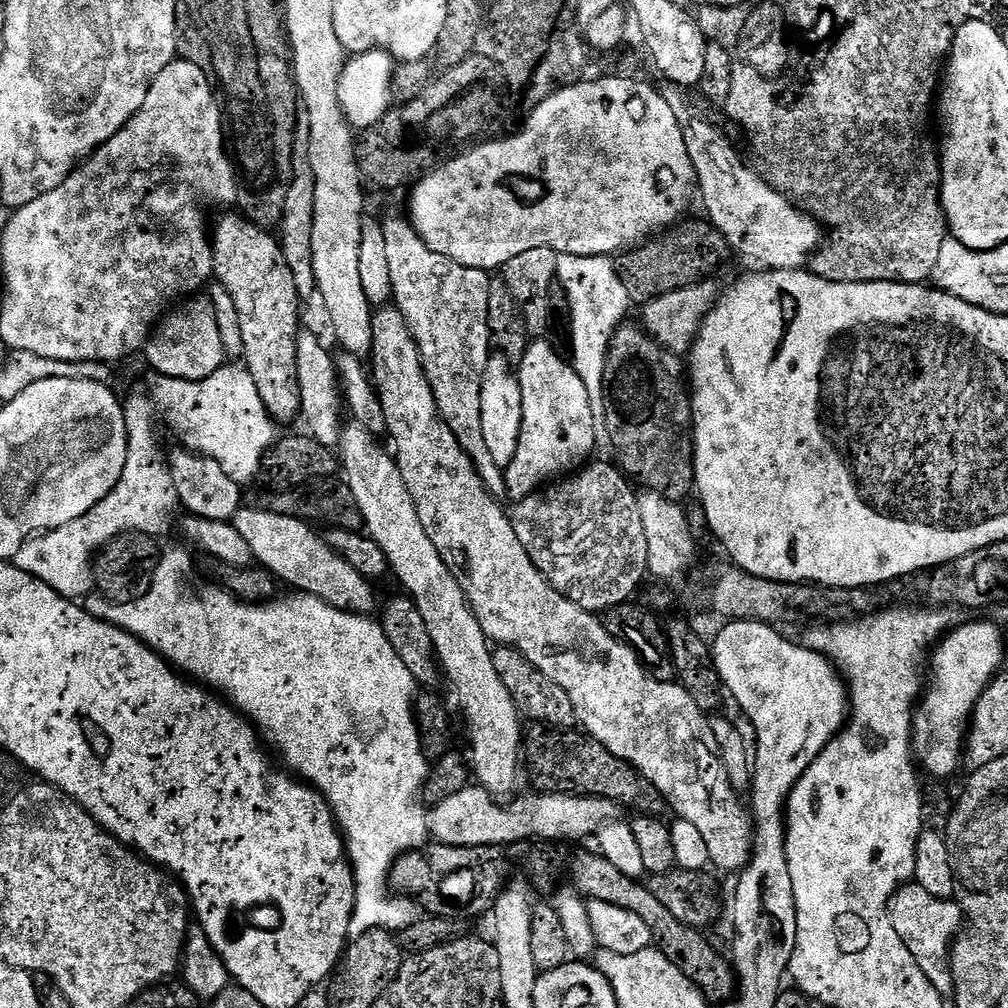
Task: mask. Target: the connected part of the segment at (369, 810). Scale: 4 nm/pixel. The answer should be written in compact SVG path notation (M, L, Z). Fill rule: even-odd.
M187 547L184 548L172 548L165 556L163 553L159 557L158 563L151 573L151 575L153 574L152 589L149 592L147 589L137 600L131 600L125 604L117 604L103 594L92 594L86 600L88 612L96 620L106 620L115 628L120 628L124 632L130 633L136 640L141 640L146 647L154 649L158 655L164 657L173 668L179 670L185 677L196 682L206 682L209 689L219 690L223 693L259 729L263 739L267 743L269 740L280 751L280 756L284 759L285 764L283 767L291 775L311 784L316 791L324 793L324 801L332 807L332 812L336 816L336 822L340 825L344 837L348 859L352 861L352 867L356 873L358 899L350 922L349 937L361 936L375 928L384 928L387 932L399 934L404 928L421 919L422 912L416 901L411 898L388 896L392 867L404 853L423 849L430 840L430 816L422 803L422 793L429 777L430 761L428 762L424 757L426 748L420 743L420 727L416 724L414 711L414 701L418 695L416 679L412 677L410 670L406 670L402 658L398 658L398 654L394 654L394 646L390 646L383 627L377 621L375 624L371 615L344 612L341 608L327 604L318 596L309 596L307 592L293 591L288 594L292 596L282 597L283 595L281 595L279 598L273 598L262 604L245 604L243 600L236 599L231 592L226 592L219 586L191 588L184 579L192 572L191 554L193 555L193 553Z

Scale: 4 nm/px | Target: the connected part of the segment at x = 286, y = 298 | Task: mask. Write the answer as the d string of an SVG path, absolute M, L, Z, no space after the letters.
M243 214L224 216L210 232L215 279L230 292L242 328L243 363L262 394L273 420L300 416L298 338L302 331L302 297L279 239Z

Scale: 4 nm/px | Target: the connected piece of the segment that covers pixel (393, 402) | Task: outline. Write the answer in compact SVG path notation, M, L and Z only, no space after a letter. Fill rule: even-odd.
M380 306L372 313L370 375L376 393L380 395L382 410L386 414L387 435L389 437L392 436L393 446L391 445L391 447L394 449L394 459L402 474L402 482L406 486L406 490L410 490L410 498L414 498L414 506L418 510L418 522L422 522L422 530L426 530L426 534L430 534L430 542L434 542L434 550L438 550L442 562L446 562L446 566L452 571L454 578L462 586L462 590L468 599L468 605L472 607L472 613L478 618L478 626L482 626L484 635L488 637L493 645L519 650L539 672L546 674L546 678L558 682L558 686L562 686L562 690L566 690L566 694L570 694L570 702L576 712L579 727L587 735L592 736L598 742L602 742L602 746L606 746L606 750L610 750L610 754L614 754L618 758L633 764L663 794L667 807L671 811L673 808L676 811L675 815L679 819L686 822L694 822L694 826L701 832L702 838L706 842L706 850L710 850L710 861L713 865L717 864L722 871L733 872L733 874L747 868L748 861L752 859L754 821L749 809L746 807L745 801L744 804L740 801L743 799L732 789L728 776L720 765L720 757L714 742L714 730L709 717L702 710L698 710L698 706L694 706L694 698L690 698L690 694L686 694L686 690L680 687L679 683L671 682L672 684L667 684L664 680L655 680L651 676L653 673L645 667L640 657L628 645L618 642L610 635L604 629L603 623L593 613L587 612L586 609L574 602L570 602L558 590L554 590L554 586L550 586L547 578L537 570L530 558L530 554L526 554L526 546L522 546L522 542L518 542L518 534L514 534L511 515L506 511L506 508L504 512L503 506L500 505L503 503L489 492L488 487L482 482L478 470L472 465L472 460L466 454L466 450L462 450L458 438L454 438L450 426L446 426L446 422L441 418L436 399L434 398L434 390L430 390L430 382L424 373L420 351L410 334L410 326L406 326L406 318L402 318L399 308L395 306Z

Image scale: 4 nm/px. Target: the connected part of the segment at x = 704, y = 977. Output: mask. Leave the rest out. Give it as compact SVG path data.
M599 851L576 852L568 860L568 876L571 887L575 888L585 901L597 900L598 902L610 902L610 906L618 906L622 910L630 910L630 914L638 914L642 922L646 922L646 930L650 930L652 942L690 982L704 995L709 1005L727 1005L733 999L738 988L736 973L730 963L729 957L724 956L704 937L705 933L698 928L691 928L678 921L670 910L662 906L639 879L632 879L622 874L613 863L608 862Z

